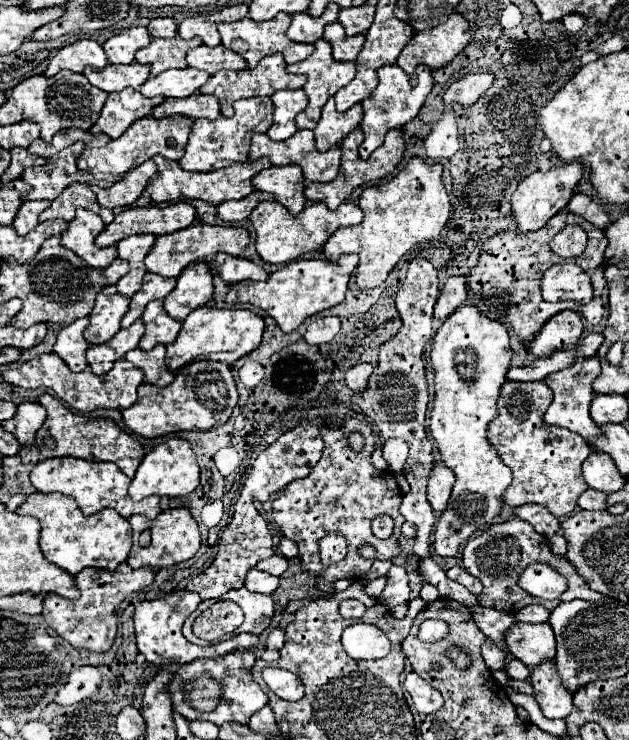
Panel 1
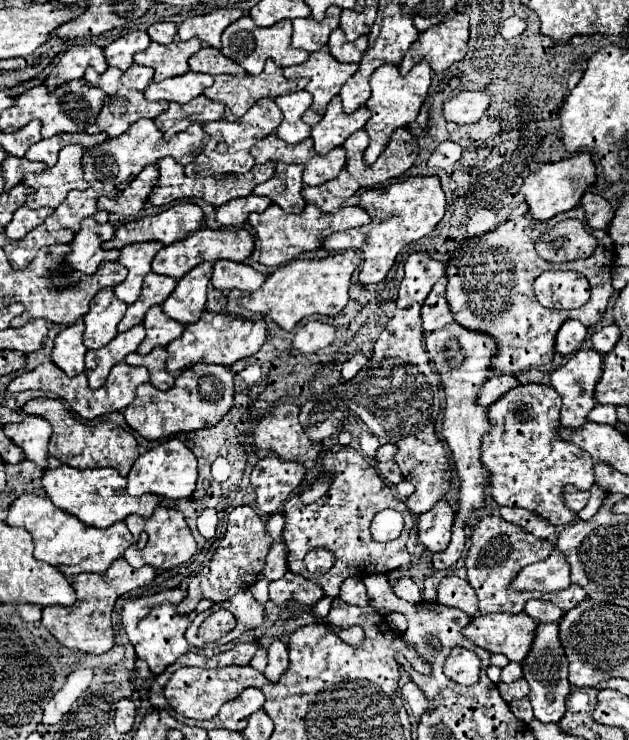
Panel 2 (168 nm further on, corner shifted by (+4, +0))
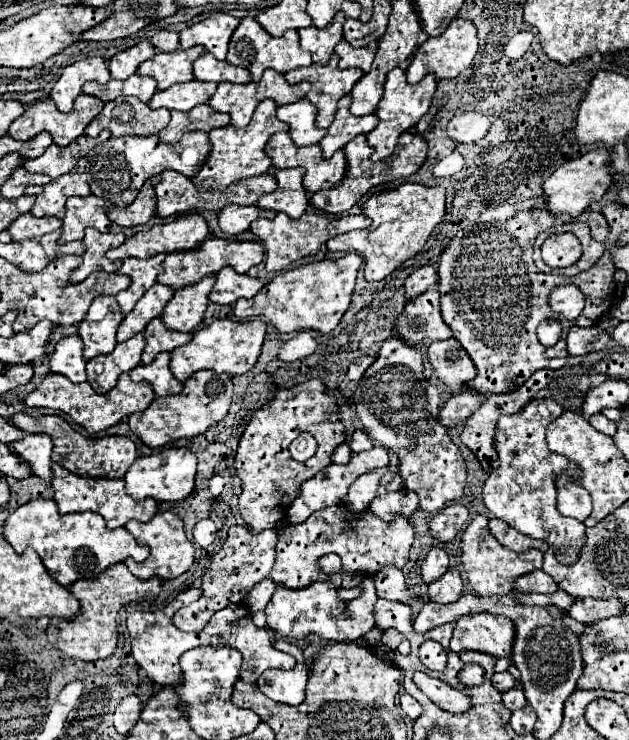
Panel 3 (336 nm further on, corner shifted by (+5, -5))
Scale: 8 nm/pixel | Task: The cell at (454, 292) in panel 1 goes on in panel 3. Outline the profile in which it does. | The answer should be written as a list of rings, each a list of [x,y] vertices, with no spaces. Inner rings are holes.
[[[429,289],[405,305],[395,329],[409,345],[419,345],[423,339],[435,341],[451,337],[449,325],[441,319],[439,297],[441,293],[437,289]]]

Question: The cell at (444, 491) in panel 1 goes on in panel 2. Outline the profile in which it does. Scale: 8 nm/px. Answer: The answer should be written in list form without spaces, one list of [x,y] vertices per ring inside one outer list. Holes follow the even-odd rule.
[[[440,500],[430,512],[420,516],[418,538],[430,552],[442,552],[450,542],[452,524],[454,524],[452,508],[444,500]]]

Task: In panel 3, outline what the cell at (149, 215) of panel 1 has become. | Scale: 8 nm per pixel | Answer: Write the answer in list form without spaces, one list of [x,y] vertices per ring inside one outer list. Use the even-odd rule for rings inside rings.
[[[187,213],[175,221],[153,225],[149,231],[139,231],[127,237],[123,245],[107,251],[107,259],[127,259],[127,257],[153,257],[157,253],[189,251],[199,247],[209,237],[209,227],[199,213]]]

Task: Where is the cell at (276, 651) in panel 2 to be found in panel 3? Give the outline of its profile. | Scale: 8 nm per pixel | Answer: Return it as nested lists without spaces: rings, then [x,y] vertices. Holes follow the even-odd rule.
[[[275,641],[275,649],[289,653],[297,659],[297,665],[289,671],[285,669],[267,669],[259,677],[259,689],[273,701],[287,703],[287,705],[299,705],[305,697],[305,683],[307,683],[307,665],[303,659],[303,653],[299,647],[287,641]]]

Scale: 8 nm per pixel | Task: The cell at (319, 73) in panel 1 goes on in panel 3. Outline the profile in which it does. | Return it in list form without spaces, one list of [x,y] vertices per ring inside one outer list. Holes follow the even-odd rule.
[[[311,65],[311,67],[299,67],[285,75],[289,83],[309,81],[311,91],[305,95],[315,107],[317,107],[317,121],[315,127],[327,129],[333,121],[337,101],[347,95],[353,85],[363,75],[361,69],[337,69],[331,65]]]

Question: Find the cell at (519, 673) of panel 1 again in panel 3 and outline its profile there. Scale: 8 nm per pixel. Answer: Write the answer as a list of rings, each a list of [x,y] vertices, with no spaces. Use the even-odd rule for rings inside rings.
[[[503,671],[503,673],[495,673],[493,675],[493,685],[495,685],[495,689],[497,691],[501,691],[501,693],[505,693],[505,691],[509,691],[511,687],[515,687],[515,677],[509,673],[509,671]]]

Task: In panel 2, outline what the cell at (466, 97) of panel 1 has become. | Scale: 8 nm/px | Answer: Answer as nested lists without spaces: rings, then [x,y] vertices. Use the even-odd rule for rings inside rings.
[[[464,90],[444,104],[444,118],[456,124],[476,124],[490,104],[490,96],[484,92]]]

